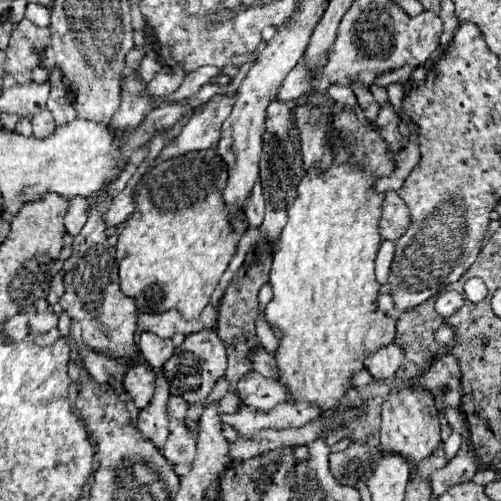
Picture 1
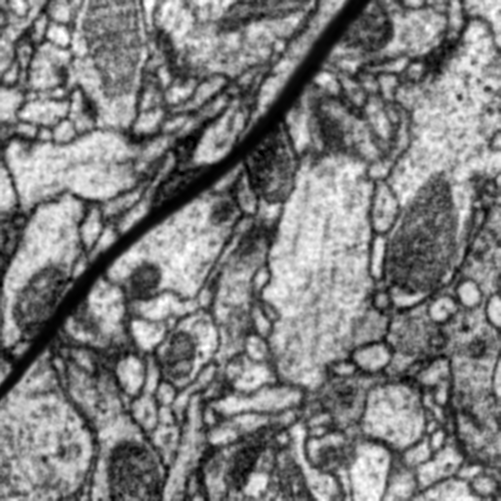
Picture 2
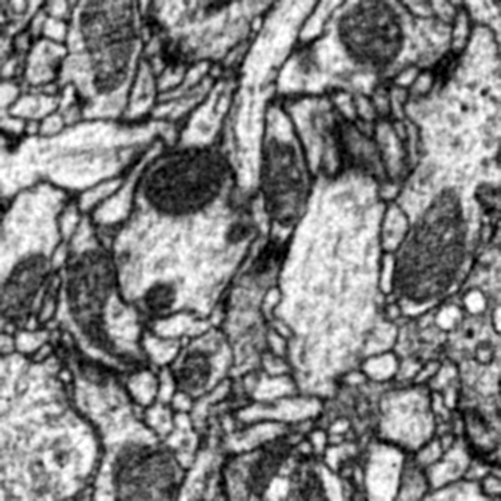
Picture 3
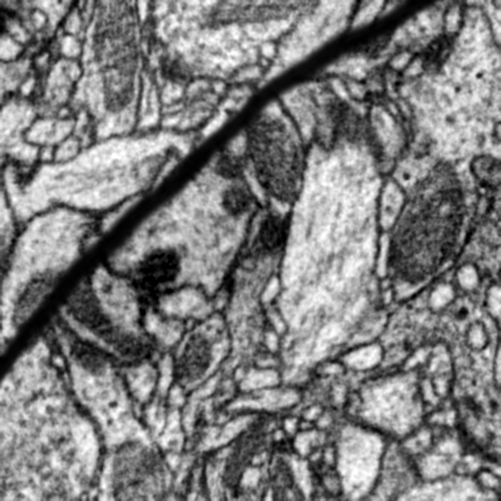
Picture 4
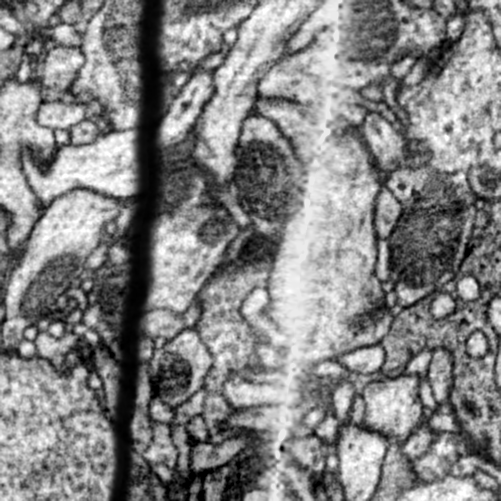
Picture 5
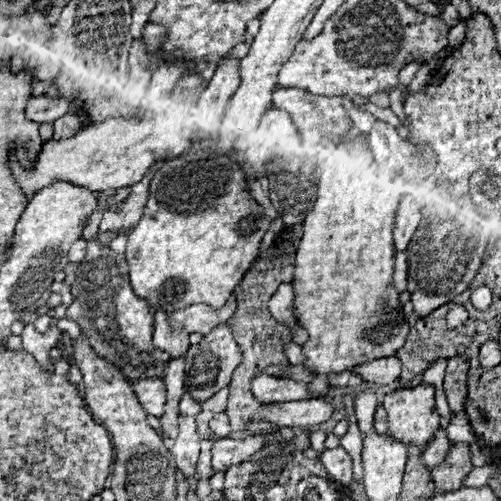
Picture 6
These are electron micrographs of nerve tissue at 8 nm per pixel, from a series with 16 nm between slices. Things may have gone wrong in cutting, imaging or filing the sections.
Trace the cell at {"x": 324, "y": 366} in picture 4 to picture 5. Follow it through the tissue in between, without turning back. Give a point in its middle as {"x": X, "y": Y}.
{"x": 327, "y": 370}

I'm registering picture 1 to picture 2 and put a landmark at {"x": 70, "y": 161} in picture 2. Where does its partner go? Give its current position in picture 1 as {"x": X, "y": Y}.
{"x": 51, "y": 158}

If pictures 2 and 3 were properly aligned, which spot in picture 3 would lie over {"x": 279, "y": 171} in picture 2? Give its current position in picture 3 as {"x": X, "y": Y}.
{"x": 292, "y": 195}

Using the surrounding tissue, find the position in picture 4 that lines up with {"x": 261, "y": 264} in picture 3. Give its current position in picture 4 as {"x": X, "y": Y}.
{"x": 263, "y": 245}

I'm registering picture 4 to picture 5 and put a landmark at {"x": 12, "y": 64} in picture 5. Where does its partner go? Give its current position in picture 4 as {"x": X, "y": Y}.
{"x": 19, "y": 77}

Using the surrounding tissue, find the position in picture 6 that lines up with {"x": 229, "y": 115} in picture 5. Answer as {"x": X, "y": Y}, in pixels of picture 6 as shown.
{"x": 250, "y": 108}

